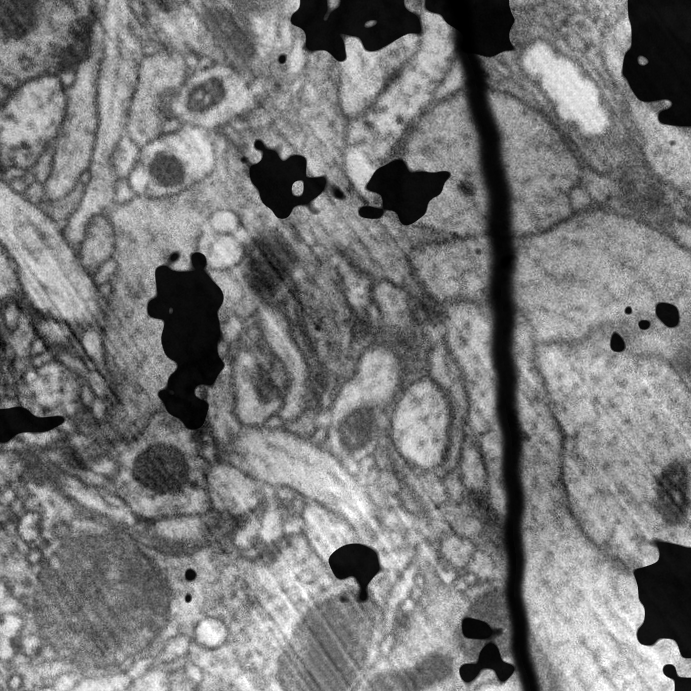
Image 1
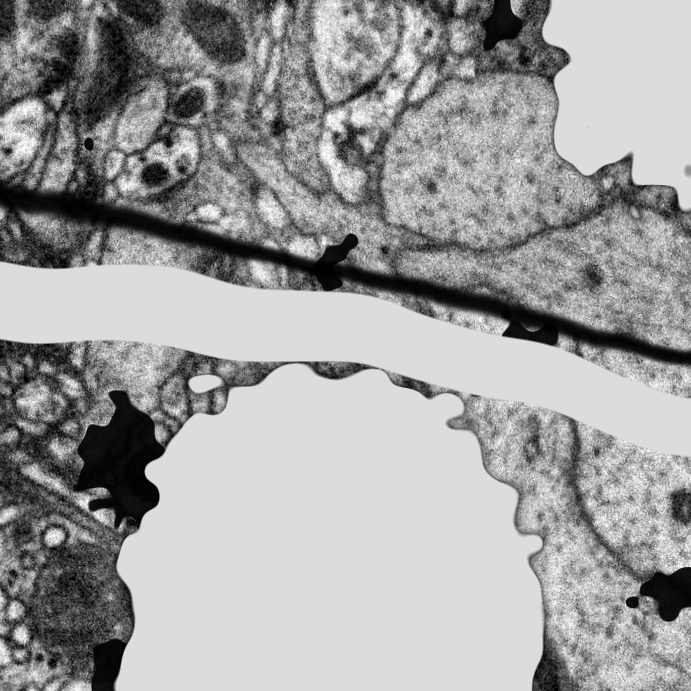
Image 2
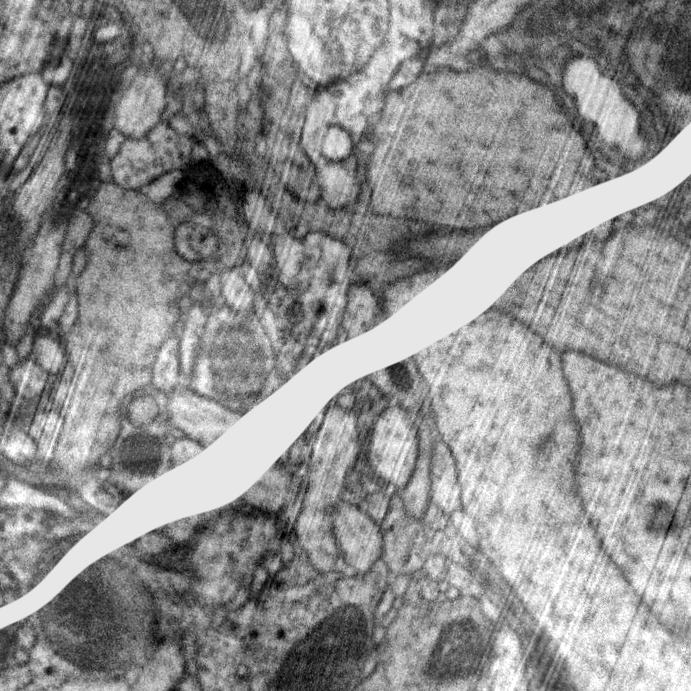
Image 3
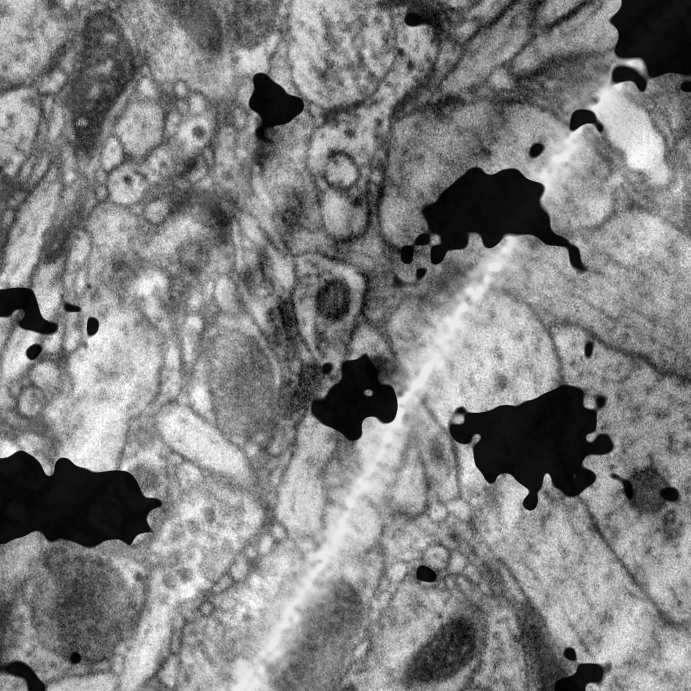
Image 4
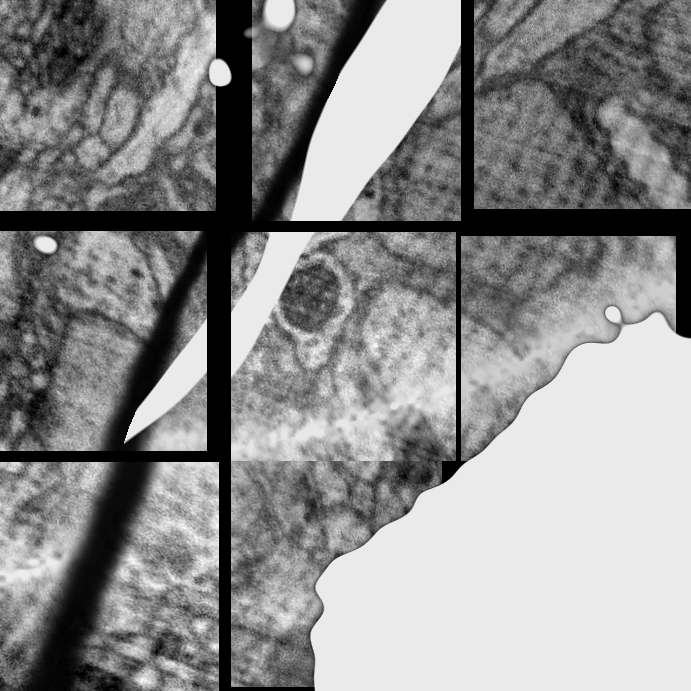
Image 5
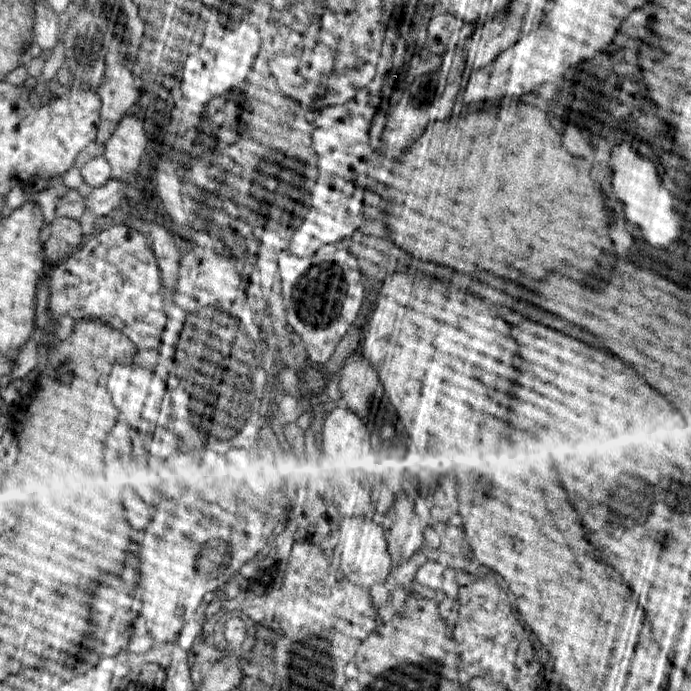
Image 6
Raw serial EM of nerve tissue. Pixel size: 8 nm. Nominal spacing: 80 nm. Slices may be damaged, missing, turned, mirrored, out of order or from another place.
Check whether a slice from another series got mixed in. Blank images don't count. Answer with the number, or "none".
none

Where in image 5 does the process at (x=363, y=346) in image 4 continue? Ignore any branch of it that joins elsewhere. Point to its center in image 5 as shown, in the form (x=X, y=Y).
(x=409, y=466)

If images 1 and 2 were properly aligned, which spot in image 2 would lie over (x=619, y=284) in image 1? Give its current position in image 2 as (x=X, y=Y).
(x=642, y=281)

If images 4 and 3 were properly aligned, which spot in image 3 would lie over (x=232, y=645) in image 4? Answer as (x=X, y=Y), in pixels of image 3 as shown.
(x=253, y=660)

